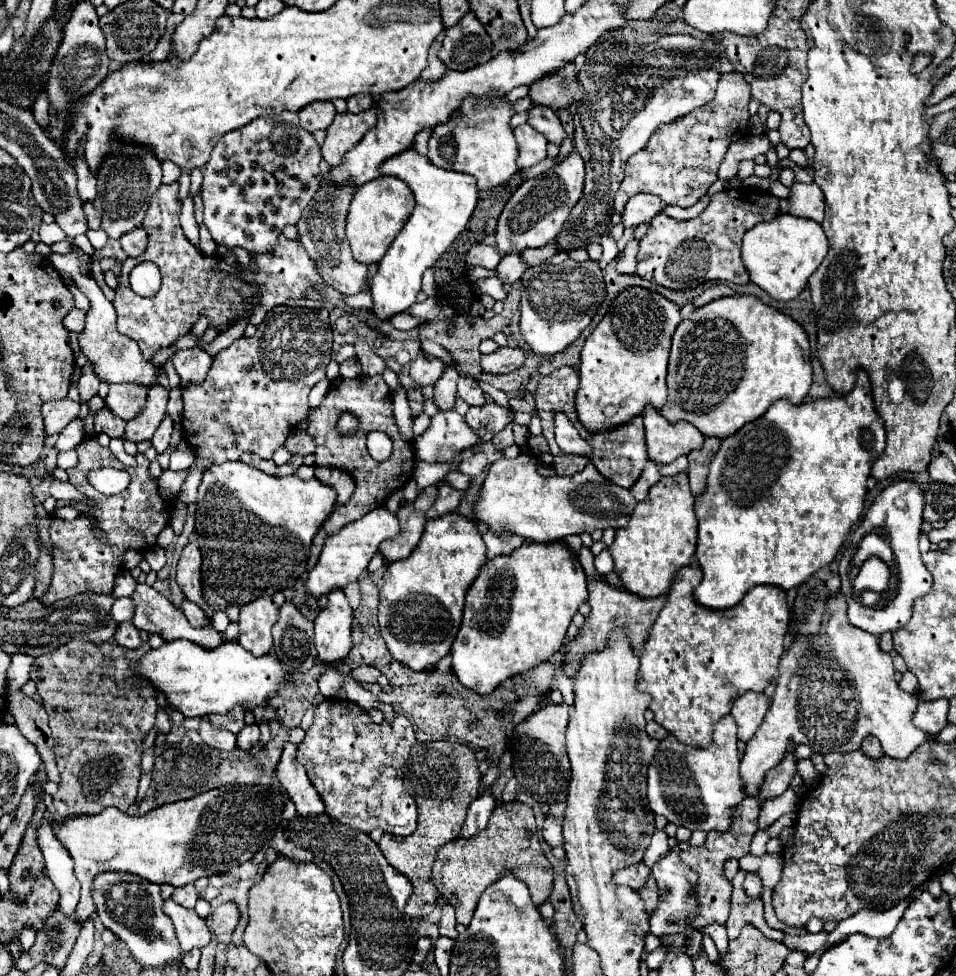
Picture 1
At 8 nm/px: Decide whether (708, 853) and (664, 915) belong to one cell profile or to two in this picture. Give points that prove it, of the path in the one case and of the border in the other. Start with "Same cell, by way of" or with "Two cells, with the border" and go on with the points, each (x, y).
Two cells, with the border (679, 853), (682, 863), (697, 873), (695, 890), (697, 913), (687, 918), (689, 928)

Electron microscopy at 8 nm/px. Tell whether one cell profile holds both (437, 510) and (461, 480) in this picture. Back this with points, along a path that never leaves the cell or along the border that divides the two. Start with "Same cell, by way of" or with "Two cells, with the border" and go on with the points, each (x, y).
Two cells, with the border (444, 480), (446, 480), (446, 483), (449, 483), (453, 488), (459, 489), (460, 491), (464, 492)

